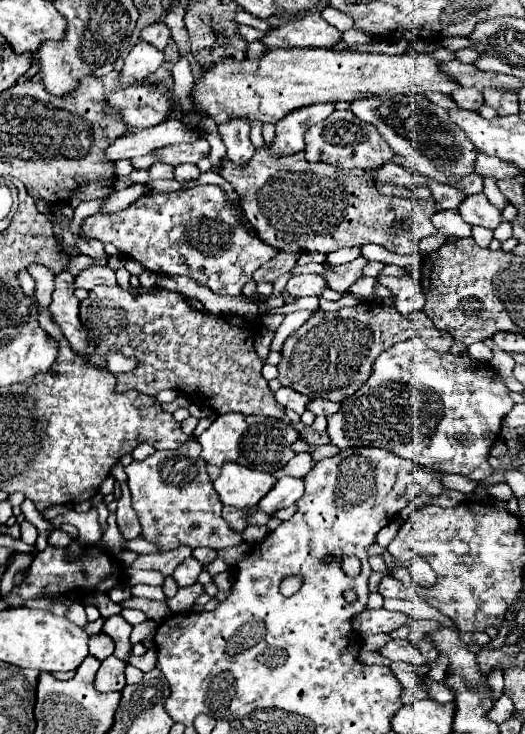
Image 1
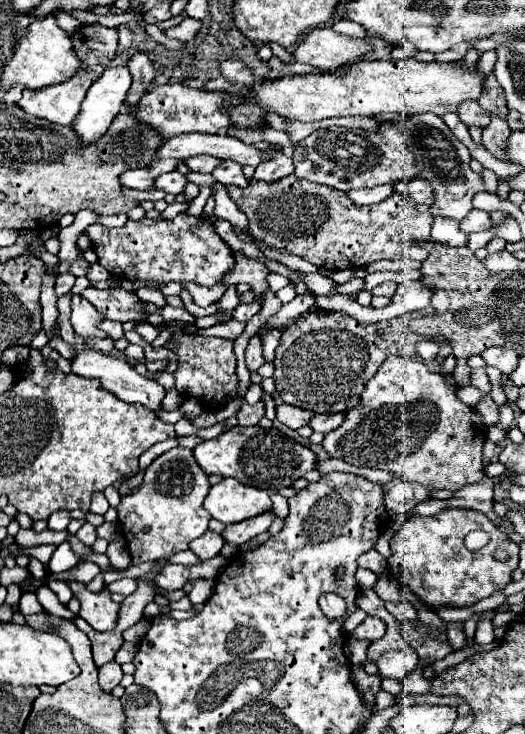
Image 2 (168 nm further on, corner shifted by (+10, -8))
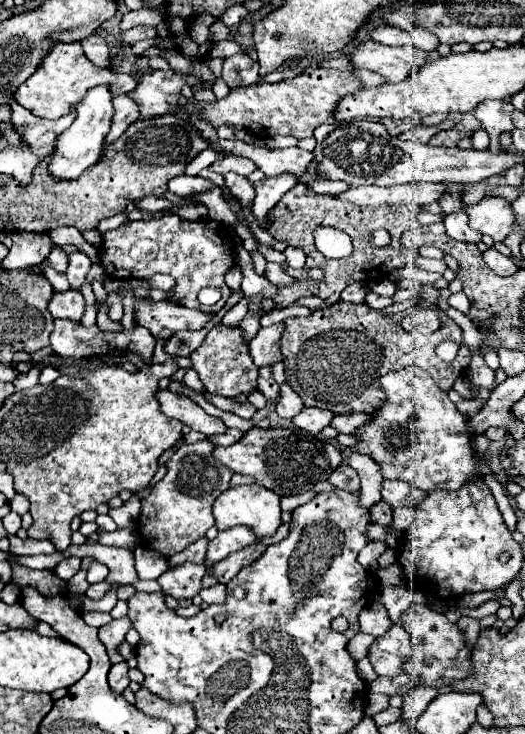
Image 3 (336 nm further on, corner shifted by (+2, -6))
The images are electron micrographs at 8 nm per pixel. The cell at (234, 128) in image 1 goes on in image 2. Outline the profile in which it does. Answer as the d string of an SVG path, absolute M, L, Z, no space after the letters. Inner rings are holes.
M224 161L220 167L216 167L214 171L212 171L212 175L216 177L216 181L218 183L222 183L222 185L238 185L238 187L244 187L244 185L248 185L250 181L244 177L244 173L242 173L242 167L238 165L238 163L234 163L234 161Z

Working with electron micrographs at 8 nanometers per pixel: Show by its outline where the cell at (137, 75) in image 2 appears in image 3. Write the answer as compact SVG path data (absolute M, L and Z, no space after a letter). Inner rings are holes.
M128 95L114 97L114 109L116 109L116 113L114 113L112 129L110 129L108 137L106 137L106 143L116 141L126 131L126 127L130 123L134 123L136 119L140 119L140 115L138 115L138 103L134 103L134 99L128 97Z

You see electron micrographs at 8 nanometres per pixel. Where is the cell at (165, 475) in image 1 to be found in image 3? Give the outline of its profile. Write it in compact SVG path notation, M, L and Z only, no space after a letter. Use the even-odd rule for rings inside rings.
M198 441L192 445L182 445L166 463L166 475L154 485L152 493L142 499L142 511L138 517L140 537L146 547L156 553L170 557L190 543L206 535L214 525L212 503L214 499L230 487L232 473L212 457L214 443Z

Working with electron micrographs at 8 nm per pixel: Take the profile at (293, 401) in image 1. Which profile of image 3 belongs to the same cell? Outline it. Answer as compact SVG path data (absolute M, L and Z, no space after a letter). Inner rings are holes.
M304 407L304 409L292 419L292 423L294 423L298 429L302 429L302 431L306 431L306 433L310 433L310 435L316 435L316 433L320 433L320 429L324 429L326 425L330 425L332 417L334 417L332 411L314 409L314 407Z

